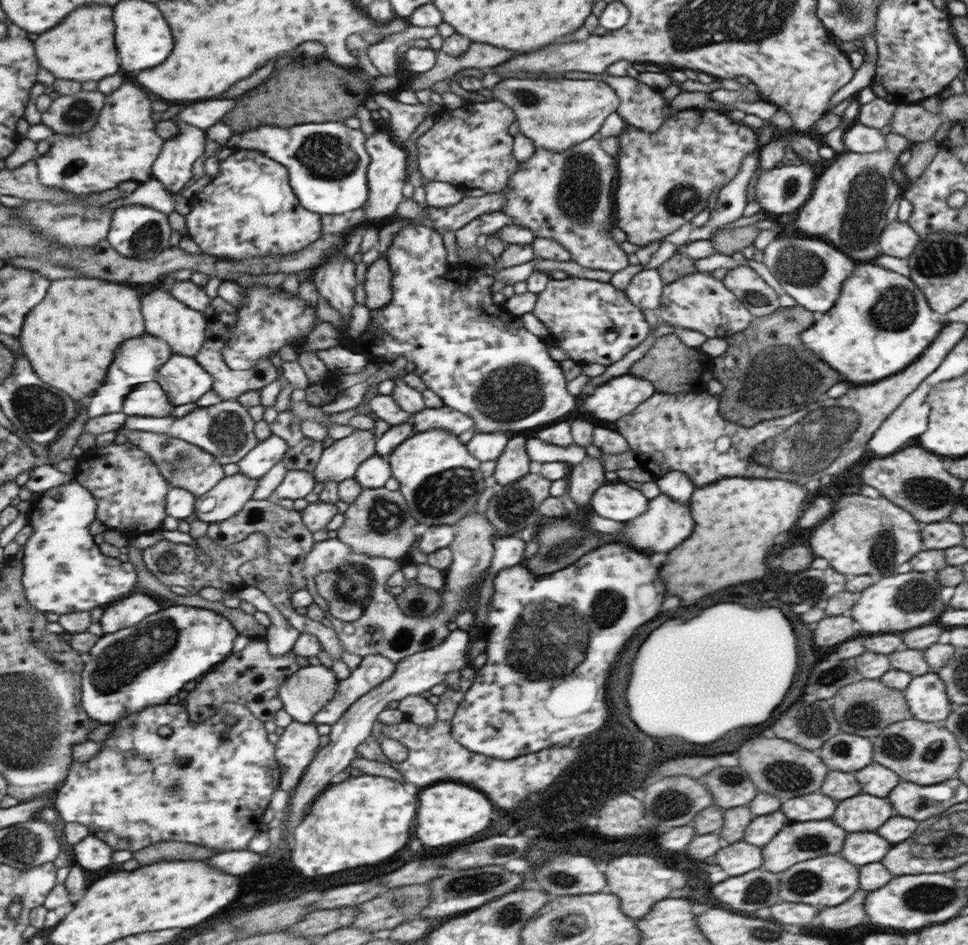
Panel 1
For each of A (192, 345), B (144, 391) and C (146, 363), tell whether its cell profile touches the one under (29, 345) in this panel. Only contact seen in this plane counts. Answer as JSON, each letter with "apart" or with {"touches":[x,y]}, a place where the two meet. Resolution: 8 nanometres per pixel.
{"A":{"touches":[143,315]},"B":"apart","C":{"touches":[114,360]}}

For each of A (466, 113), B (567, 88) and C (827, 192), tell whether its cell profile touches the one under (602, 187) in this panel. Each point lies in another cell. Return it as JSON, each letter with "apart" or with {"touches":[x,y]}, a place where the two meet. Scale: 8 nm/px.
{"A":{"touches":[507,178]},"B":{"touches":[565,149]},"C":"apart"}

